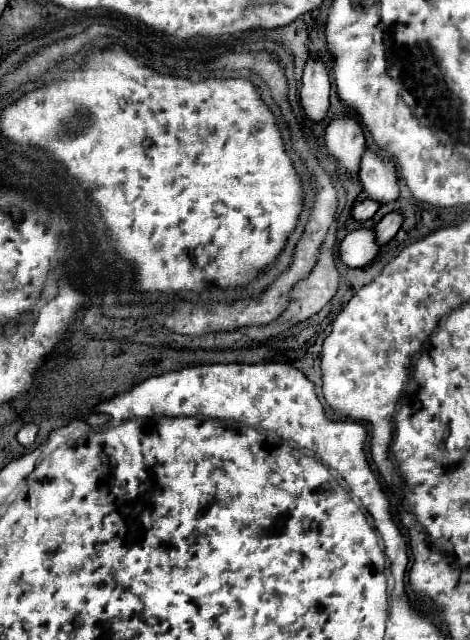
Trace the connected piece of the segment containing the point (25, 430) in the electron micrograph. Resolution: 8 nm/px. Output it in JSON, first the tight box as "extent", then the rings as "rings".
{"extent":[17,423,39,447],"rings":[[[29,423],[29,425],[23,425],[23,427],[19,429],[19,433],[17,433],[17,441],[19,441],[21,445],[29,447],[29,445],[33,445],[37,431],[39,431],[39,427],[37,427],[37,425],[33,425],[33,423]]]}

